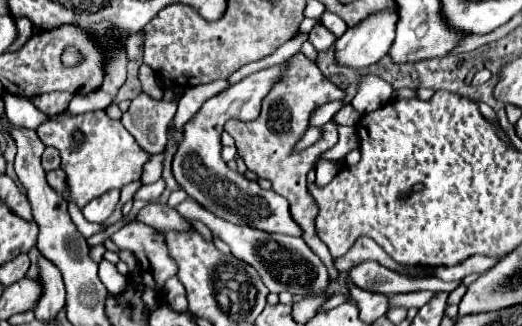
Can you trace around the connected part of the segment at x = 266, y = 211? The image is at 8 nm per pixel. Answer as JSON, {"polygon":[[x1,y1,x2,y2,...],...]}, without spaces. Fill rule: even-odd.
{"polygon":[[283,64,273,66,261,72,255,72,237,84,225,88,217,96,209,98,203,102,199,112,183,126,183,140,179,142,173,162,171,162,171,172,179,186,201,206,211,210,213,214,219,214,221,218,233,222,233,224,247,224,257,230,265,232,275,232,275,234,289,234,289,236,301,236,299,224,291,220,289,204,287,198,279,196,273,190,263,190,259,188,257,182,245,180,241,174,231,172,227,166,223,168,221,160,221,142,219,136,223,132,223,124,231,118,237,120,255,120,261,110,261,100,263,96,271,90,271,84,281,76]]}

